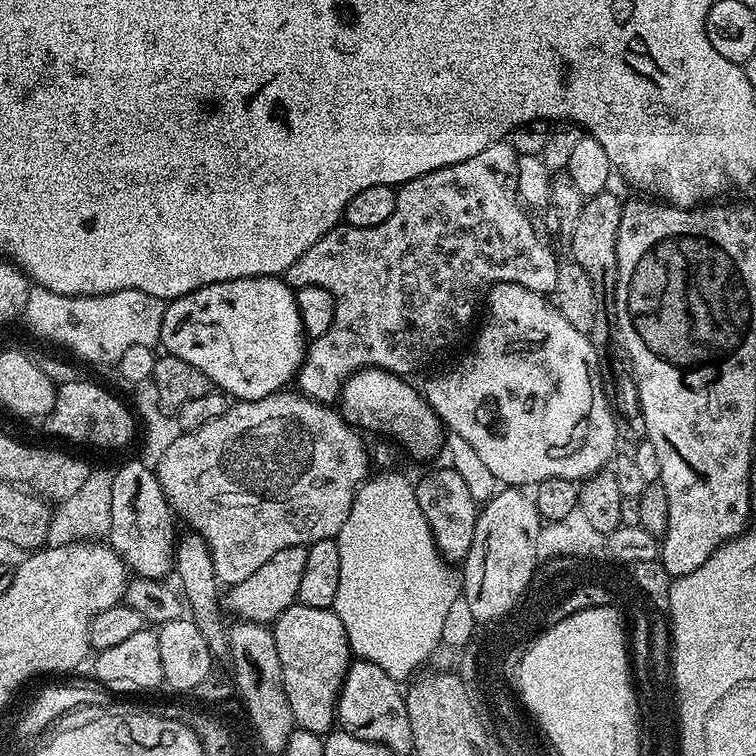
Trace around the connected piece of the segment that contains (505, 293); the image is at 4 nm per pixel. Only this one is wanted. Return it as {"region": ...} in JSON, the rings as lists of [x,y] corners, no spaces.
{"region":[[[493,284],[486,292],[486,308],[488,304],[488,317],[484,320],[484,325],[480,328],[480,333],[476,336],[476,341],[472,344],[472,352],[468,352],[453,368],[448,368],[445,372],[440,372],[437,376],[429,378],[422,384],[422,395],[428,401],[428,405],[436,411],[436,416],[444,423],[445,429],[452,432],[460,440],[465,440],[472,447],[474,455],[480,459],[480,464],[504,486],[535,486],[546,478],[566,478],[583,482],[596,472],[603,472],[611,465],[617,455],[616,440],[618,433],[616,430],[616,419],[608,405],[608,399],[604,393],[604,380],[600,377],[600,363],[598,354],[592,345],[592,337],[582,330],[574,330],[570,322],[556,307],[555,303],[547,295],[530,290],[526,286],[517,284]]]}

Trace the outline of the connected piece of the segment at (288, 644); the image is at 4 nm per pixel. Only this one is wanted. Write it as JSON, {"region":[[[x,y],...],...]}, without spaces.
{"region":[[[297,602],[277,618],[274,631],[292,717],[308,732],[327,733],[336,719],[336,699],[340,696],[348,665],[354,659],[342,618],[338,618],[332,608],[315,608]]]}

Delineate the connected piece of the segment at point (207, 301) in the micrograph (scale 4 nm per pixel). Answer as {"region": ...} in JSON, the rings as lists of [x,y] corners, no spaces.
{"region":[[[255,276],[206,284],[190,294],[179,296],[164,309],[160,344],[167,355],[182,358],[182,362],[190,362],[190,366],[198,366],[219,391],[237,401],[266,398],[287,389],[300,371],[306,351],[296,293],[280,276]]]}

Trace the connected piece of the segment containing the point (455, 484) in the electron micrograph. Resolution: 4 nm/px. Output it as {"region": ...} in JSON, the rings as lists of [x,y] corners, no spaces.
{"region":[[[436,468],[426,473],[420,481],[417,479],[414,487],[418,506],[430,526],[436,549],[445,561],[463,562],[468,557],[478,515],[478,503],[472,497],[472,488],[467,478],[456,468]]]}

